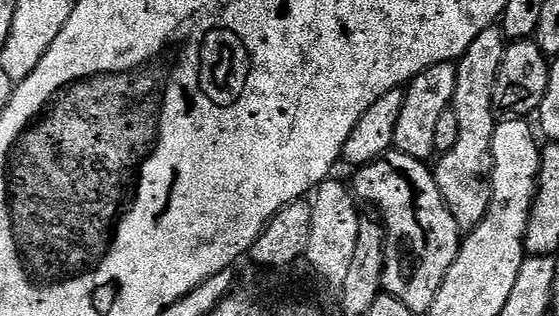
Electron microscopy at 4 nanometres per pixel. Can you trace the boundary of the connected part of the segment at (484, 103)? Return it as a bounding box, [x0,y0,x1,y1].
[433,28,507,232]

